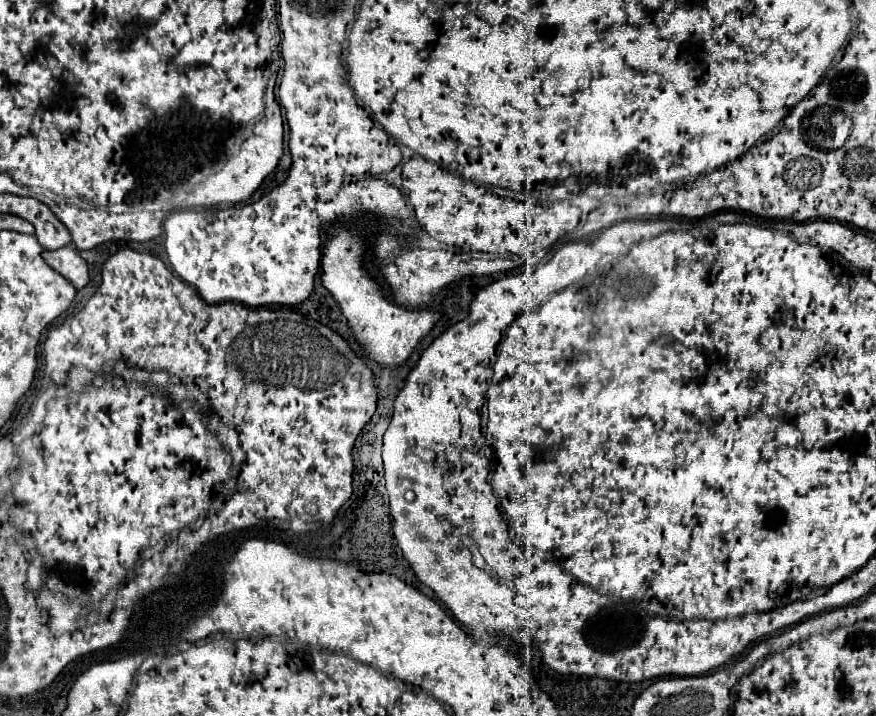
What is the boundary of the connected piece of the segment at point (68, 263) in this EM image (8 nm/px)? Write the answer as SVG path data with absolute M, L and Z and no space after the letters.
M67 244L67 246L53 250L53 252L45 250L43 258L53 270L57 270L65 278L69 278L77 290L89 282L87 262L79 256L79 250L73 244Z

